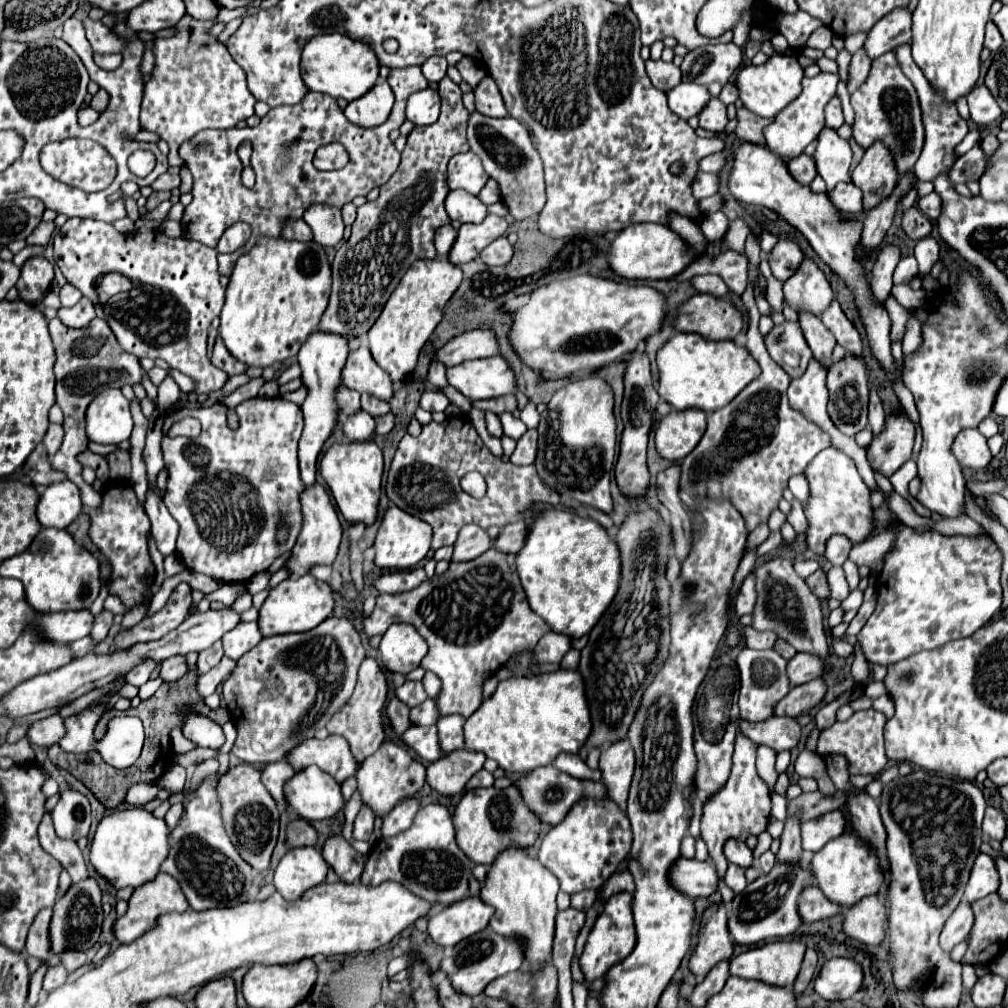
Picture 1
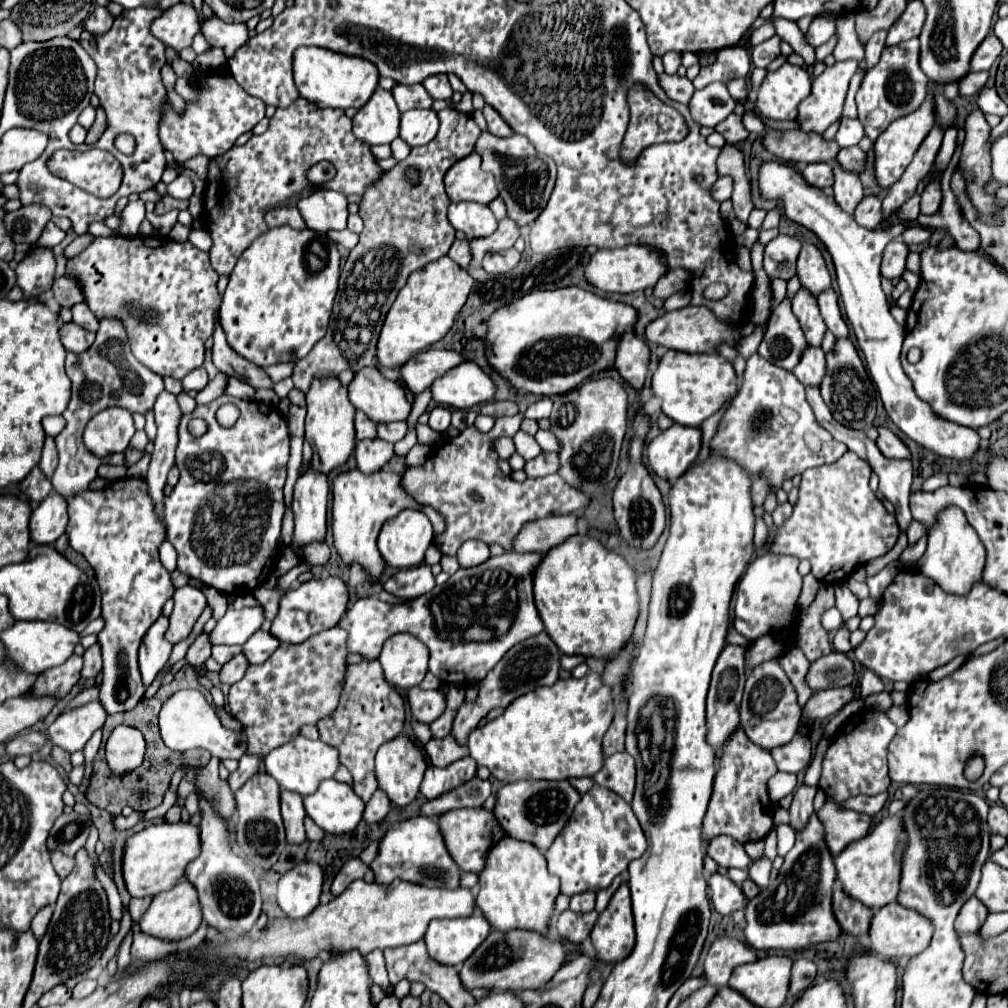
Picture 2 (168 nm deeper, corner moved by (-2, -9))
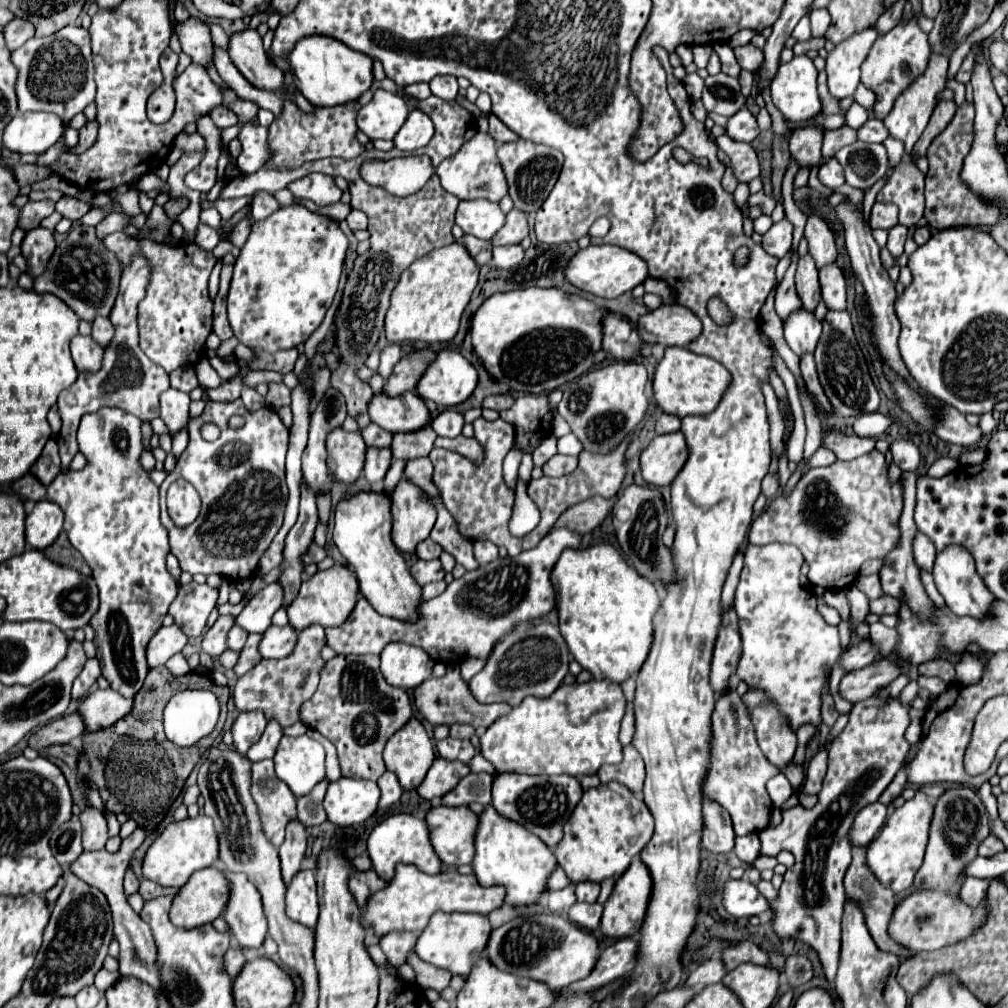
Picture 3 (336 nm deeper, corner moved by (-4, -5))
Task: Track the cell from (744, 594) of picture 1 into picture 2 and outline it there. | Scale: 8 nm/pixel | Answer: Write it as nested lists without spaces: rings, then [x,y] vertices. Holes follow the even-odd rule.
[[[765,553],[759,555],[755,561],[749,563],[745,575],[741,577],[735,593],[735,609],[733,609],[733,627],[755,641],[763,633],[781,635],[785,629],[791,627],[795,631],[795,623],[791,625],[791,609],[797,607],[797,597],[801,593],[801,575],[797,571],[799,559],[779,553]]]

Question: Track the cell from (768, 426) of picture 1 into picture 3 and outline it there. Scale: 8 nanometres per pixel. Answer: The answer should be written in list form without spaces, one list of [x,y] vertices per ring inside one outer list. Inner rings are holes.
[[[837,431],[827,433],[823,447],[833,449],[839,459],[855,459],[861,457],[863,453],[869,453],[875,449],[875,439],[873,437],[847,437]]]

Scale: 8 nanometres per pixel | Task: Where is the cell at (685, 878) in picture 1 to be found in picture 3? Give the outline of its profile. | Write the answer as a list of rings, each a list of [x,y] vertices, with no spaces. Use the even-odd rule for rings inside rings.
[[[727,881],[723,889],[723,905],[733,917],[753,917],[769,909],[769,901],[757,893],[757,887],[749,881]]]

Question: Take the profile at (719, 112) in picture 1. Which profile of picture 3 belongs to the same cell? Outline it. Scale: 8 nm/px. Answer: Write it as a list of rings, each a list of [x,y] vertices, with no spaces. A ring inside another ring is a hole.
[[[743,107],[739,113],[735,113],[727,123],[727,135],[735,141],[753,141],[759,135],[759,127],[755,117]]]

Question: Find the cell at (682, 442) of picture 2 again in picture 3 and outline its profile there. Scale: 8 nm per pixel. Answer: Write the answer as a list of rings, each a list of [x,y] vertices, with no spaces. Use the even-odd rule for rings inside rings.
[[[681,431],[657,435],[641,453],[641,475],[651,487],[671,485],[687,461],[687,443]]]

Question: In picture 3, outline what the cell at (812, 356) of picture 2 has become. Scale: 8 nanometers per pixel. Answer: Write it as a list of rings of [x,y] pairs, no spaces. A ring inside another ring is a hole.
[[[801,307],[783,321],[783,329],[785,341],[797,355],[815,351],[815,345],[821,335],[821,321],[817,321],[815,313],[807,313],[807,309]]]

